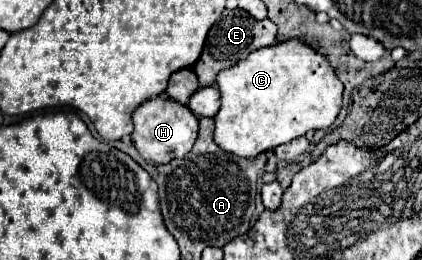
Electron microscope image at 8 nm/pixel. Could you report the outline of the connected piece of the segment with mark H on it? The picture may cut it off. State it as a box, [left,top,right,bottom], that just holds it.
[132,95,198,165]

